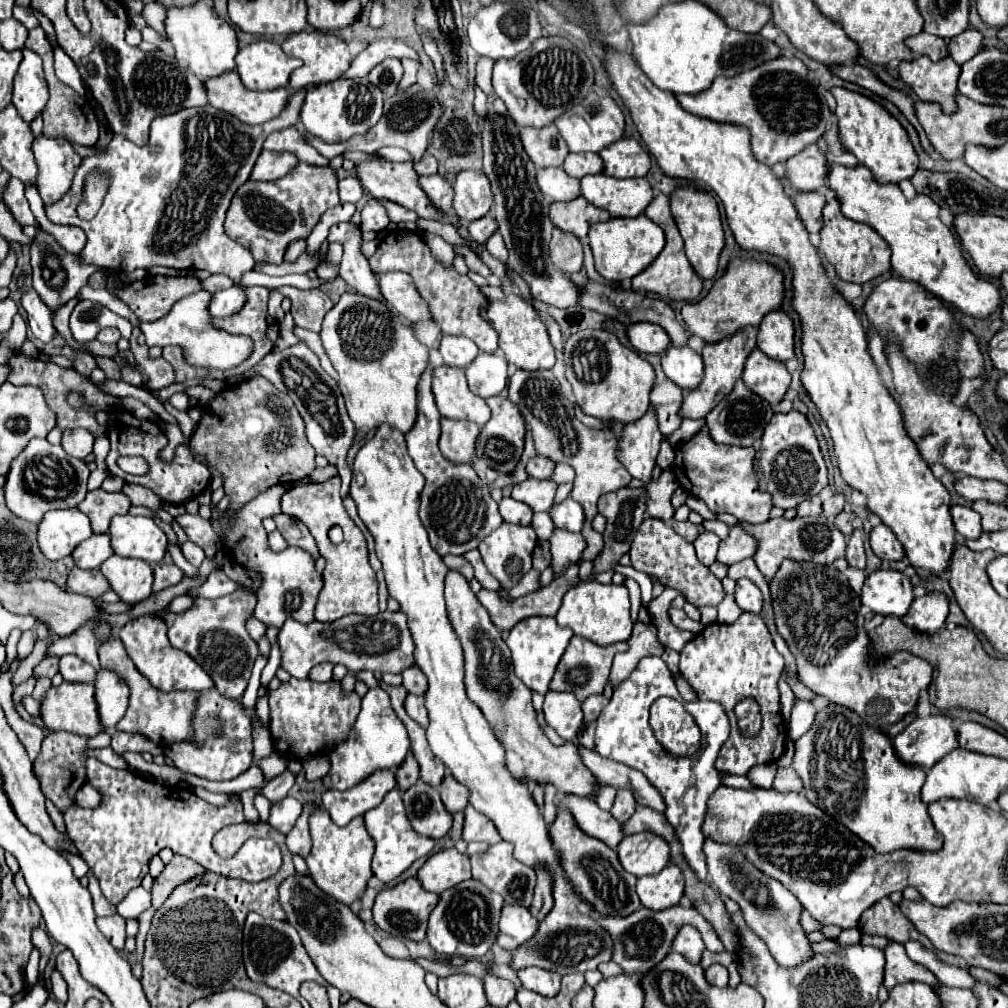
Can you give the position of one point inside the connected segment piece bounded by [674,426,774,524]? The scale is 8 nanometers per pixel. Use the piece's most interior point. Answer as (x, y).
(723, 476)

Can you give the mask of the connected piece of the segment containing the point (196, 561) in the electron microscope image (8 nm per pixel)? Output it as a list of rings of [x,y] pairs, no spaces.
[[[190,540],[186,544],[182,544],[182,552],[194,566],[200,566],[200,562],[204,560],[204,550],[198,544],[190,542]]]

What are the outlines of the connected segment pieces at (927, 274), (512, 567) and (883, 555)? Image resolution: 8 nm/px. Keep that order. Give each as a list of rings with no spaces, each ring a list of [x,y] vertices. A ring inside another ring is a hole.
[[[830,164],[830,172],[828,172],[828,184],[830,188],[836,190],[838,200],[842,204],[842,214],[846,218],[852,218],[856,222],[864,222],[868,226],[872,226],[890,246],[892,250],[892,270],[896,274],[900,274],[906,280],[916,280],[920,282],[924,288],[928,288],[932,294],[936,294],[938,298],[942,298],[944,302],[952,304],[954,308],[958,308],[962,314],[978,318],[978,320],[986,320],[990,318],[1000,306],[1002,306],[1002,292],[996,284],[992,284],[986,278],[980,278],[978,274],[974,274],[974,270],[968,266],[954,232],[942,224],[938,212],[938,204],[932,202],[930,196],[926,194],[916,194],[914,200],[908,200],[904,196],[904,192],[896,186],[896,184],[880,184],[874,180],[872,172],[858,164],[856,168],[846,168],[840,164]]]
[[[502,524],[498,530],[494,530],[492,534],[488,534],[478,550],[482,554],[482,560],[488,568],[488,572],[500,582],[500,588],[510,590],[518,584],[518,580],[532,568],[532,552],[534,546],[538,544],[536,532],[532,530],[532,526],[520,526],[520,524]]]
[[[880,524],[870,532],[870,546],[880,560],[902,560],[906,556],[902,542],[886,524]]]

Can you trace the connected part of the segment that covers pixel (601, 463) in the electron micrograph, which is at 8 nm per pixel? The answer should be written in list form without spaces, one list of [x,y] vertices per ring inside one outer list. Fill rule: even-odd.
[[[516,370],[514,376],[510,376],[508,396],[520,408],[524,420],[532,426],[534,446],[536,446],[538,454],[542,454],[554,462],[566,462],[574,468],[576,484],[574,484],[574,490],[570,492],[570,498],[576,500],[584,508],[584,516],[586,516],[584,526],[582,526],[582,536],[588,546],[582,552],[582,560],[594,560],[604,546],[602,534],[594,532],[594,528],[592,528],[592,520],[598,514],[596,502],[602,494],[618,490],[632,480],[628,470],[616,458],[616,436],[610,430],[606,430],[606,432],[590,430],[574,416],[574,406],[562,394],[560,382],[556,380],[552,370],[538,370],[538,372]]]

